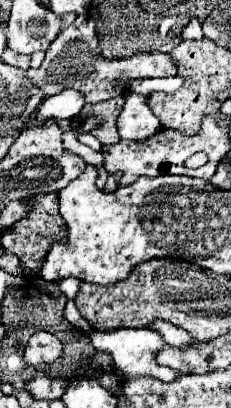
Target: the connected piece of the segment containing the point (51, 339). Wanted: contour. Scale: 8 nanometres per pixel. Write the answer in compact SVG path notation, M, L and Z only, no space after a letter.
M37 331L34 336L30 338L26 352L24 352L24 360L28 366L40 368L42 364L48 364L58 360L62 356L62 342L46 331Z

